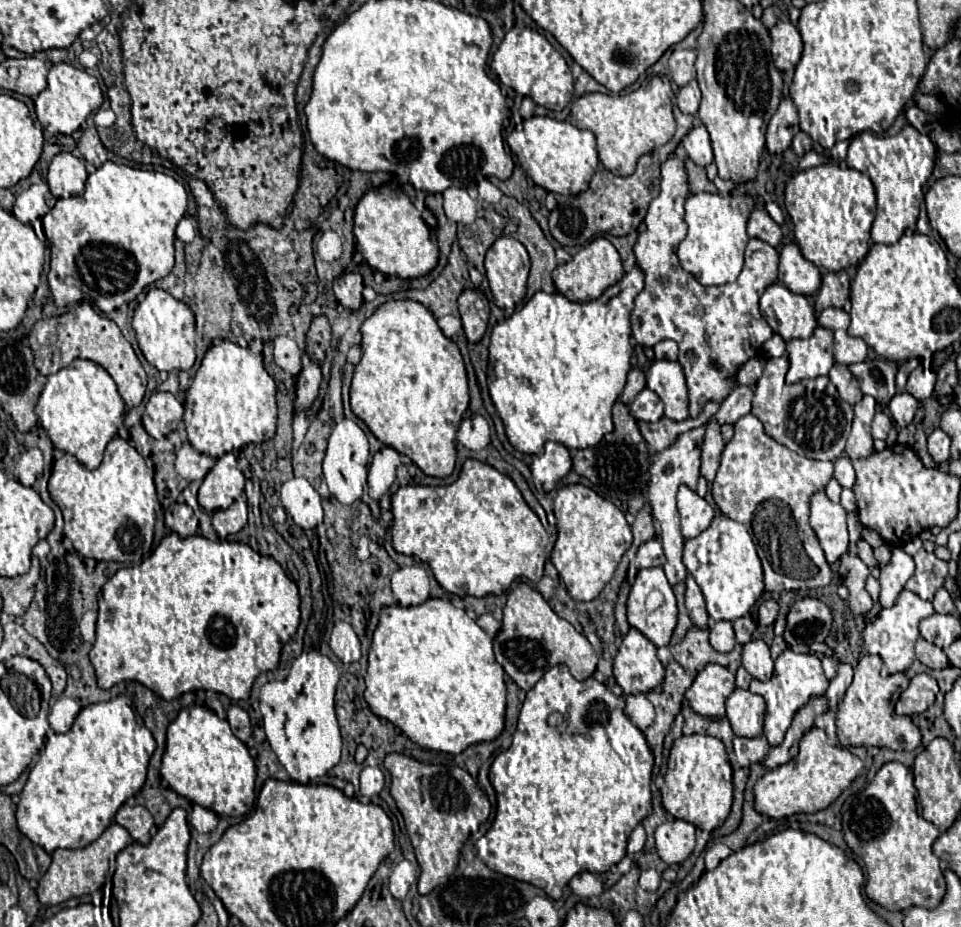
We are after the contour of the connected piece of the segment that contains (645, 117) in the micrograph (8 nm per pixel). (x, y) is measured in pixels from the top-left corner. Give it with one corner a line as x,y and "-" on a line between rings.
654,76
630,94
584,94
572,102
572,122
596,136
600,162
606,170
616,176
630,176
642,154
650,154
674,136
676,120
672,114
670,82

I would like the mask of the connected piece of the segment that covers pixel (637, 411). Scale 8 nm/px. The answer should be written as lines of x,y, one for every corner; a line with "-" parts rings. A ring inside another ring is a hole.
644,388
636,400
630,404
630,412
636,420
644,422
658,422
664,416
664,404
662,400
648,388

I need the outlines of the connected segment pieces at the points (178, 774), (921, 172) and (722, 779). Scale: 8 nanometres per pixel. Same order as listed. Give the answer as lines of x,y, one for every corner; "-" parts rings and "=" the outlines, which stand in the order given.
190,706
180,710
178,718
168,728
168,742
166,752
162,756
162,778
168,786
178,792
180,796
188,798
190,802
208,808
222,816
242,816
252,810
256,794
254,794
254,780
256,780
256,766
248,752
248,748
232,734
226,720
218,718
212,710
204,706
=
906,124
900,134
896,136
890,136
890,138
878,138
874,136
872,132
862,132
858,138
854,138
850,142
850,148
848,148
848,156
846,156
846,164
862,174
866,174
872,184
874,184
874,190
876,190
876,198
878,198
878,208
876,208
876,218
874,218
874,224
872,224
872,240
878,242
878,244
894,244
898,242
898,238
914,226
916,230
916,220
918,220
918,212
920,212
920,204
924,202
924,192
922,192
922,186
926,184
926,180
930,178
932,174
932,168
934,168
934,158
936,158
936,146
934,142
920,134
914,126
=
704,734
682,736
670,750
664,788
660,790
662,804
674,818
686,820
700,830
712,832
722,826
730,814
734,791
732,779
733,770
726,756
726,748
718,738

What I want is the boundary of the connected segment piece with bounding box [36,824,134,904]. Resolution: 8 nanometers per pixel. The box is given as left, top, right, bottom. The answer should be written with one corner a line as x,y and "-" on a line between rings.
112,824
96,842
92,842
86,848
56,850
52,854
50,868
46,870
46,874
38,882
38,888
36,888
38,900
42,904
60,904
60,902
66,902
70,898
96,892
104,884
104,878
106,878
106,872
108,872
108,854
110,854
110,850
122,850
124,846
128,846
132,842
134,840
132,840
132,836
128,834
126,828
122,828
118,824

